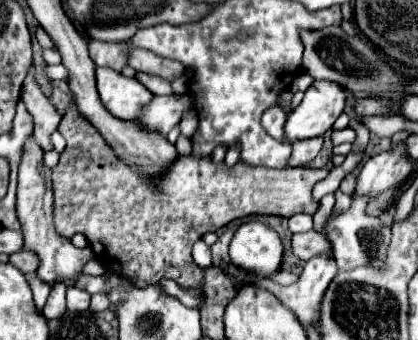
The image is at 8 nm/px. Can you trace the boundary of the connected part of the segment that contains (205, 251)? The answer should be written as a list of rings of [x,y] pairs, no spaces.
[[[198,240],[192,248],[192,260],[198,268],[208,268],[212,264],[212,256],[210,256],[210,248],[204,244],[204,240]]]

